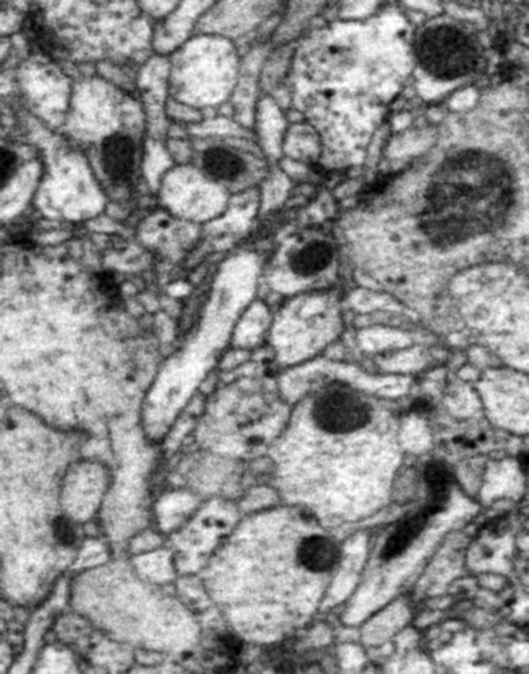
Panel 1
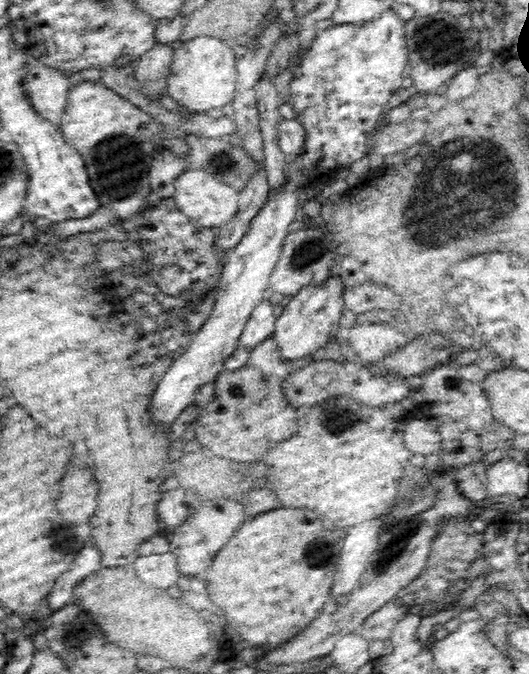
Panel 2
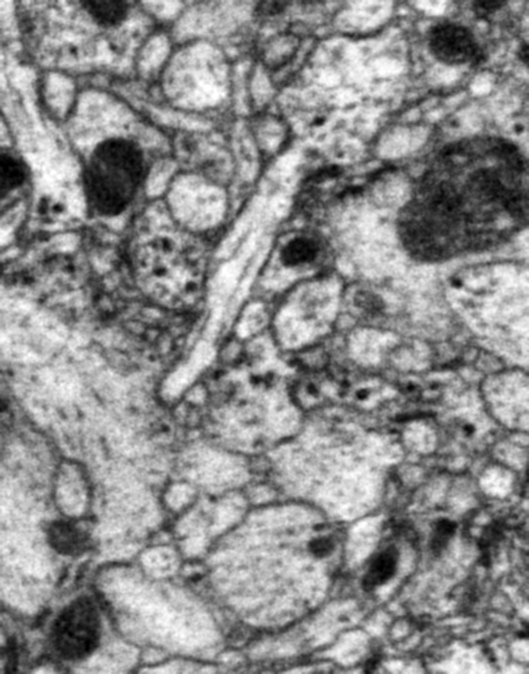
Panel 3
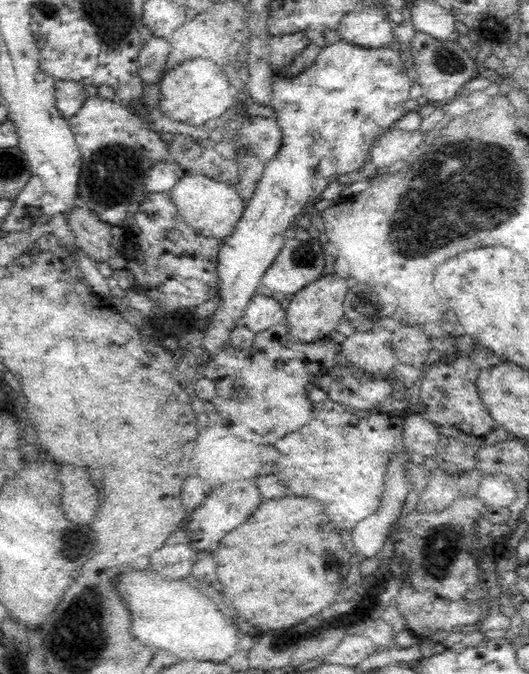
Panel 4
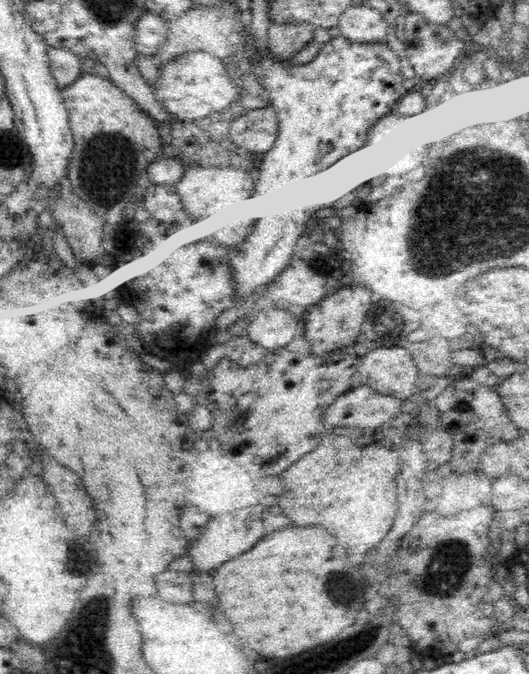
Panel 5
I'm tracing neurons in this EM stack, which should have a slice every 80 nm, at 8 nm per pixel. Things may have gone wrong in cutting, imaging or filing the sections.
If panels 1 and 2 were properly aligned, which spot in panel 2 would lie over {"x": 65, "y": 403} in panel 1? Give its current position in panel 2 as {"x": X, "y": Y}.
{"x": 65, "y": 404}

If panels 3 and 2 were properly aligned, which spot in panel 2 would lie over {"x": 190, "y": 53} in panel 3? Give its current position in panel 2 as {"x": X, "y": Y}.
{"x": 193, "y": 56}

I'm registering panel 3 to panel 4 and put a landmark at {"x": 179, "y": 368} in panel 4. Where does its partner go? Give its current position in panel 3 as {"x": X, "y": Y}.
{"x": 165, "y": 375}

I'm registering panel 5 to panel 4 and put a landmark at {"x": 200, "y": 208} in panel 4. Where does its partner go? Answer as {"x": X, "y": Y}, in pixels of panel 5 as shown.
{"x": 201, "y": 199}

